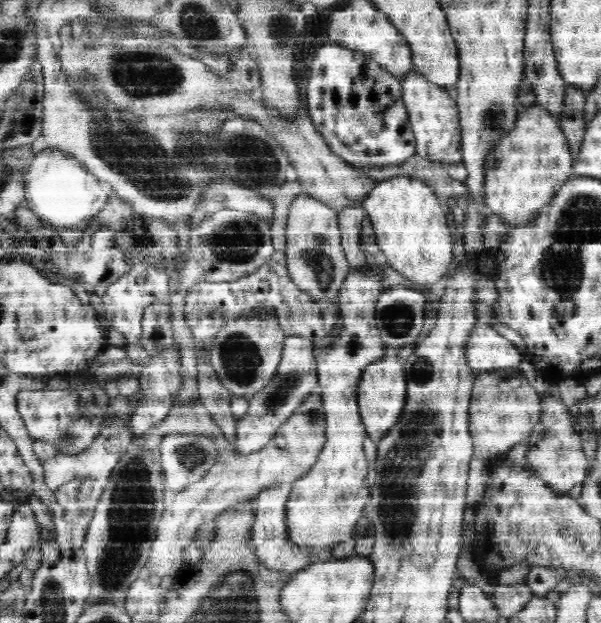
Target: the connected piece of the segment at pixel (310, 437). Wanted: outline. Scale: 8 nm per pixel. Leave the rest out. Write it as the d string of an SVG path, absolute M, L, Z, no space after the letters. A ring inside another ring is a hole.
M310 395L302 406L288 418L285 424L280 426L274 438L270 439L270 444L264 446L262 450L242 456L238 452L234 452L234 448L226 442L224 434L220 430L220 426L215 424L214 418L206 412L206 407L200 402L200 398L192 404L185 404L181 407L172 408L170 416L166 416L166 420L162 420L156 428L148 430L148 434L144 434L142 438L138 436L138 440L134 440L134 444L140 444L144 448L154 448L154 444L160 442L162 436L172 434L172 432L190 434L206 434L214 438L214 444L220 450L220 458L218 462L212 466L212 470L204 475L204 478L196 484L186 486L182 492L178 492L170 504L170 508L166 508L160 526L158 526L158 536L154 540L148 558L148 572L152 576L152 580L162 580L164 576L170 575L175 578L178 570L182 568L182 553L186 550L186 546L192 542L192 538L196 536L196 531L200 525L214 520L220 512L228 510L232 504L252 498L258 492L267 490L276 484L293 483L301 476L304 476L316 462L317 456L320 454L321 448L325 443L326 416L324 413L323 402L320 395Z

